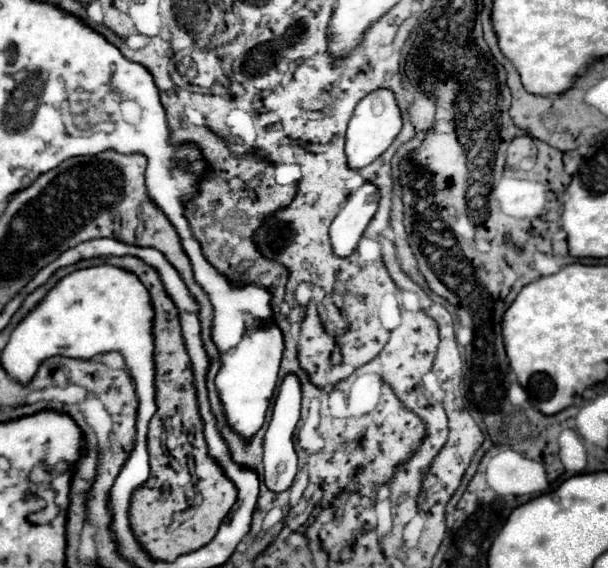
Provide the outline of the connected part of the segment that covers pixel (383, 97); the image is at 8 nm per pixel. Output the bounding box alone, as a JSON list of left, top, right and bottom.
[345,90,401,170]

